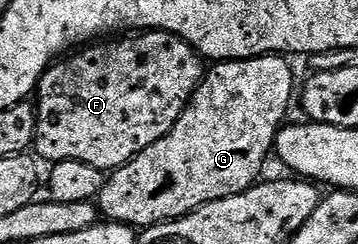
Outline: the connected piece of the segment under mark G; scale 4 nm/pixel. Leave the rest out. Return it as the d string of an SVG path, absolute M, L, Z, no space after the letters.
M267 55L211 64L198 90L186 104L186 110L180 119L176 119L172 131L140 151L127 165L120 166L107 176L96 198L101 216L110 223L149 227L159 225L162 221L175 221L178 217L204 207L204 203L246 192L263 176L262 164L266 156L271 156L274 138L287 120L290 100L296 97L294 69L286 61L289 60L282 55Z

